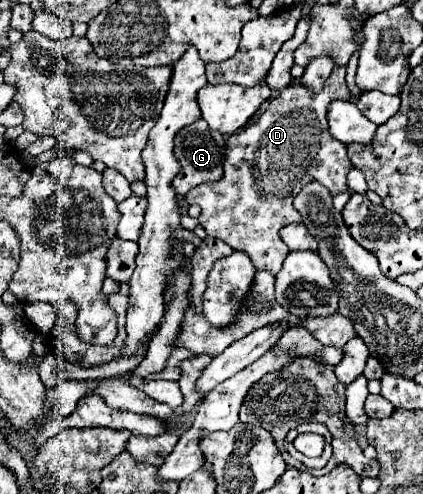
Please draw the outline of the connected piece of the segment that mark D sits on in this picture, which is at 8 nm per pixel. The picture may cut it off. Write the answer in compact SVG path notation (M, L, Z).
M333 68L331 76L325 80L325 86L321 94L309 94L305 86L291 84L285 90L279 92L277 98L269 100L267 108L259 116L259 120L245 130L239 130L237 134L229 136L227 140L227 156L225 156L225 174L217 182L207 182L199 184L189 190L185 200L189 204L199 204L201 206L201 216L199 224L205 228L207 236L219 238L225 244L229 244L233 250L243 250L251 256L253 264L257 270L269 270L277 274L281 270L281 264L285 256L289 254L289 248L285 242L281 242L279 230L287 224L301 222L299 212L293 208L293 198L299 194L299 190L313 182L319 180L323 186L331 190L331 194L339 194L347 190L345 176L351 170L351 162L347 158L347 146L343 142L337 142L327 128L327 106L333 100L353 100L353 96L347 90L345 84L345 68Z

